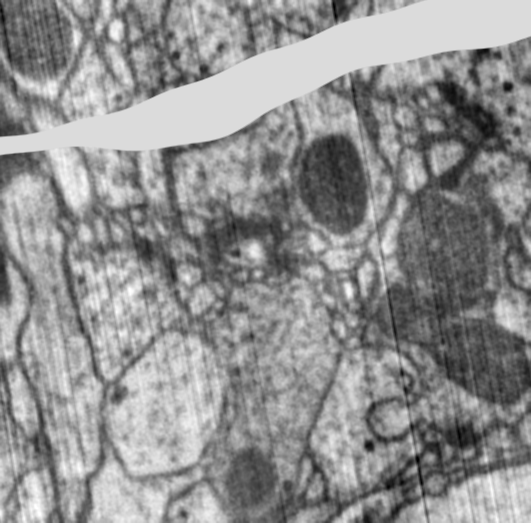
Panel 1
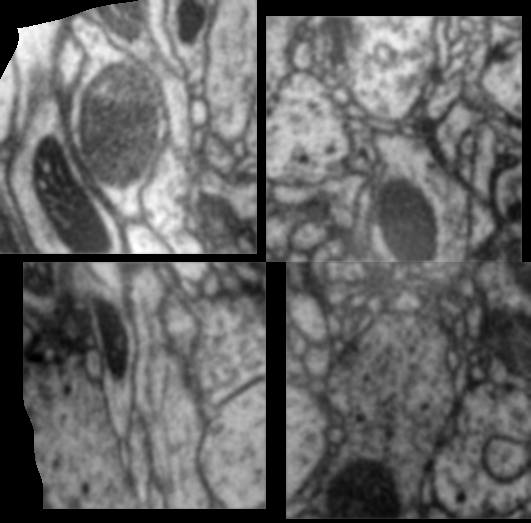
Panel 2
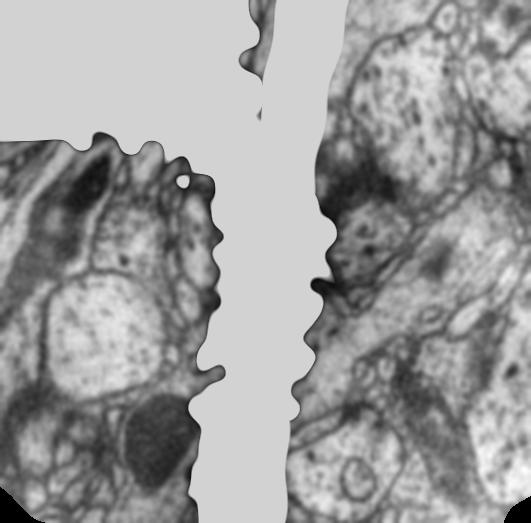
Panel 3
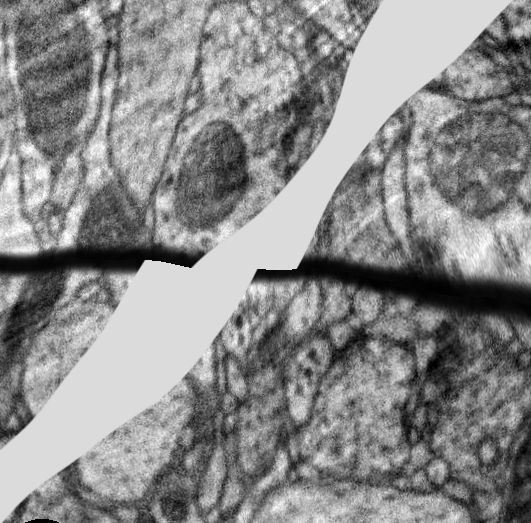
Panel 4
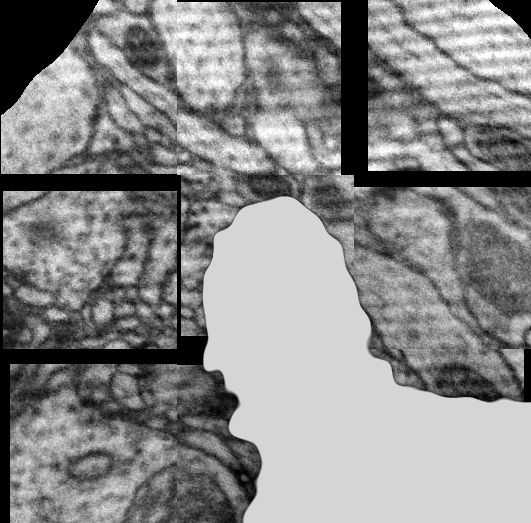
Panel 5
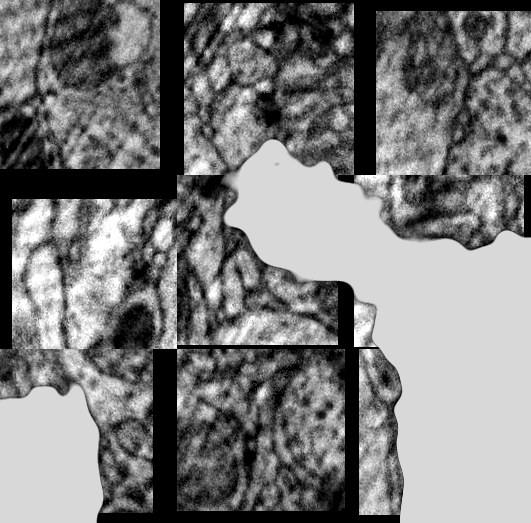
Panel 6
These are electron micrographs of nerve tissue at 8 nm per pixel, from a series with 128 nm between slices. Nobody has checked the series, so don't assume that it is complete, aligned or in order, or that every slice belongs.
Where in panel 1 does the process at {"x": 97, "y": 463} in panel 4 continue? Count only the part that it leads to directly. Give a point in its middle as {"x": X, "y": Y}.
{"x": 158, "y": 418}

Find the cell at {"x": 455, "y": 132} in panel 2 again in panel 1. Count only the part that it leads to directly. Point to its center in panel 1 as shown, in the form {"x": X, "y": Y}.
{"x": 436, "y": 257}

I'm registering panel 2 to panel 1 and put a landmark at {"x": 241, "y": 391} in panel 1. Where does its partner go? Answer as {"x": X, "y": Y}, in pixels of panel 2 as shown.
{"x": 359, "y": 425}

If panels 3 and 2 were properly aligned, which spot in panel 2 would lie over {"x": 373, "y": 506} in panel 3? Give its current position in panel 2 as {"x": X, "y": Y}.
{"x": 530, "y": 471}

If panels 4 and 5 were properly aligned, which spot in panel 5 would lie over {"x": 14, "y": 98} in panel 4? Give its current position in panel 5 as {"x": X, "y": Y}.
{"x": 514, "y": 224}

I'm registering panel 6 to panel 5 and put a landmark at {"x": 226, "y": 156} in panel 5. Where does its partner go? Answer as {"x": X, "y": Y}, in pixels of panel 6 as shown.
{"x": 188, "y": 187}

